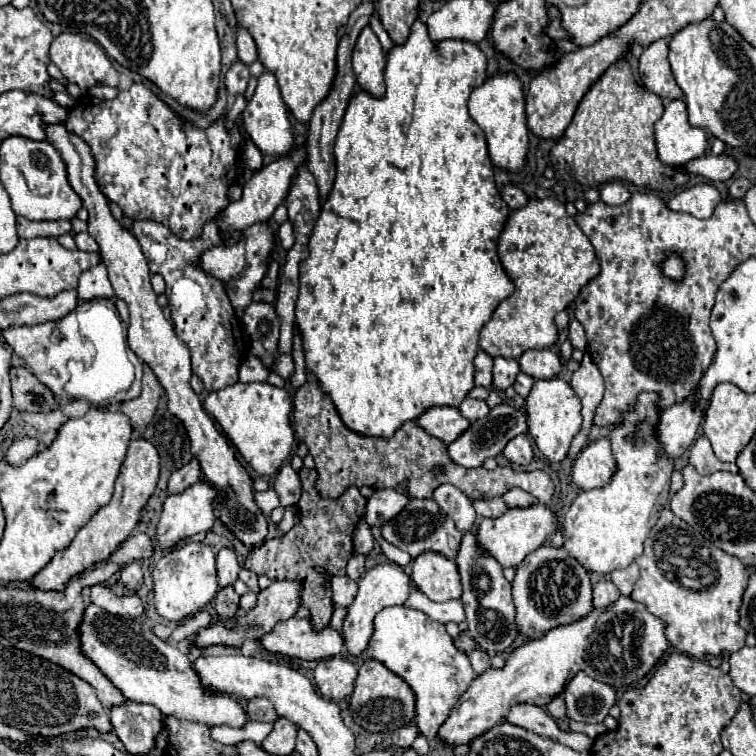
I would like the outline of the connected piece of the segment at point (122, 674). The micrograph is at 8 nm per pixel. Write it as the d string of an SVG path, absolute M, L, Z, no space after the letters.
M88 604L78 626L78 638L80 652L102 670L102 674L124 694L126 700L152 704L162 714L182 720L210 726L244 726L246 714L238 700L218 692L204 692L186 654L160 640L152 630L140 626L134 618L116 616L96 604Z

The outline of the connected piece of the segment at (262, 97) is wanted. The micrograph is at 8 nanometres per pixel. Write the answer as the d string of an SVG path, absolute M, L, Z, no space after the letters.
M264 72L258 78L256 92L250 98L246 110L242 112L242 124L244 124L244 130L248 132L250 140L260 148L262 154L282 156L282 154L288 154L290 148L294 146L294 136L292 136L292 128L290 128L288 110L286 110L286 104L282 100L282 96L280 96L278 82L270 72Z

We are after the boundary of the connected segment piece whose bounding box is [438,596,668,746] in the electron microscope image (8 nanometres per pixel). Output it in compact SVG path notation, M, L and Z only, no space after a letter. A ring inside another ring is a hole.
M622 596L608 608L592 610L578 622L556 626L542 638L528 640L510 652L504 668L488 668L484 674L480 674L468 686L464 696L460 696L460 704L452 710L448 720L440 726L438 738L448 746L468 744L504 720L514 704L528 702L546 706L550 698L564 690L564 684L578 670L584 670L588 676L604 680L614 688L630 686L646 676L666 650L668 640L664 636L664 622L652 616L644 604ZM540 696L550 698L540 700Z

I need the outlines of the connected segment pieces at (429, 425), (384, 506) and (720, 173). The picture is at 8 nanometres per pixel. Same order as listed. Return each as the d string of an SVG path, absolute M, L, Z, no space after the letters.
M432 406L416 418L416 424L424 428L430 436L436 436L442 442L450 444L452 440L456 440L456 436L460 436L460 432L468 430L470 420L460 416L458 408Z
M402 482L400 486L394 486L394 488L374 490L374 494L368 498L364 520L368 522L368 526L384 526L394 516L398 516L400 510L408 502L410 502L410 498L408 498L406 482Z
M710 154L710 156L700 156L696 160L690 160L686 164L686 168L692 174L700 174L700 176L716 182L716 180L732 178L734 172L738 170L738 162L730 156L724 156L724 154L720 154L720 156Z

